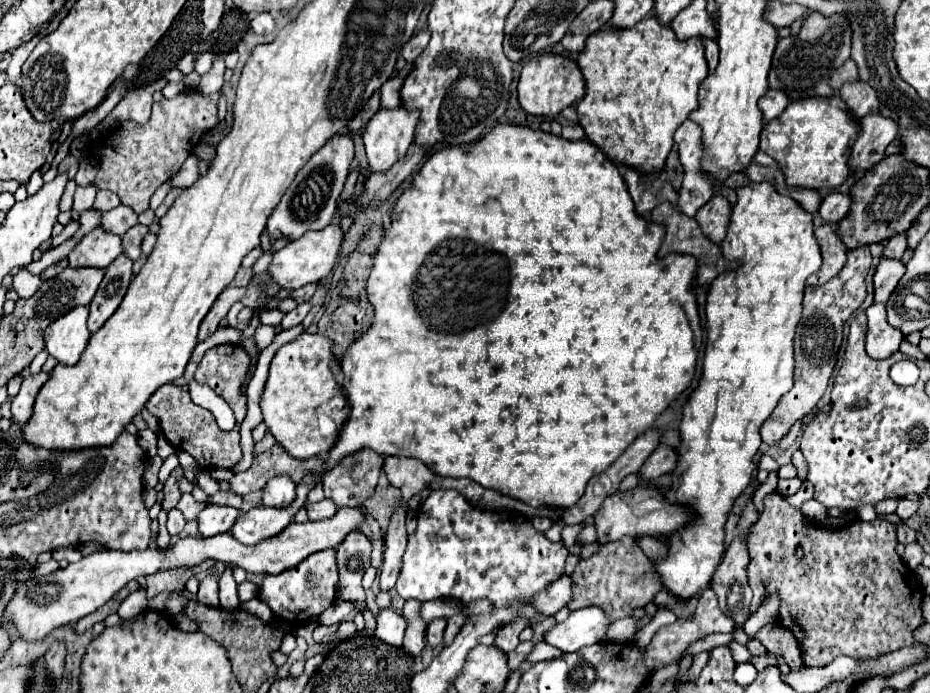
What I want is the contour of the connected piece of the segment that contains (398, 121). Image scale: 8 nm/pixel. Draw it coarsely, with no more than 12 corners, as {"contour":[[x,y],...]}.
{"contour":[[379,109],[363,131],[371,171],[405,157],[419,111]]}

